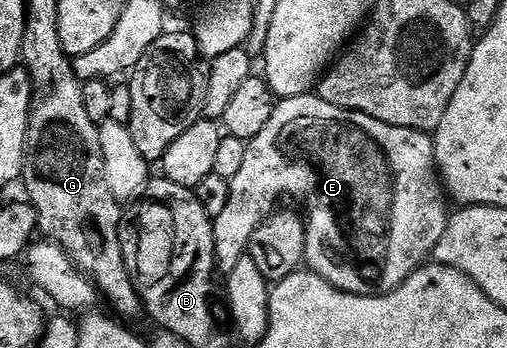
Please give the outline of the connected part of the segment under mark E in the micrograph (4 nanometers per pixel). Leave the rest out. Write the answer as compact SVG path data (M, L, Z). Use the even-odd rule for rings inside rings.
M317 95L305 97L283 97L277 102L272 111L272 119L264 126L264 131L248 142L244 151L244 163L240 172L230 182L228 204L219 217L213 218L214 223L214 263L217 272L229 275L232 267L240 263L240 259L247 256L246 248L250 242L252 231L260 227L270 214L279 208L282 197L291 197L302 204L301 212L304 214L306 226L306 255L304 265L309 272L315 273L340 291L360 295L361 297L382 297L391 293L408 280L416 270L431 260L436 243L440 243L440 235L444 235L444 227L448 216L448 197L444 192L442 178L438 175L438 165L434 161L434 138L429 132L408 127L392 127L388 123L380 123L380 119L372 119L372 115L364 115L356 111L348 111L340 107L332 107L332 103L324 103Z

